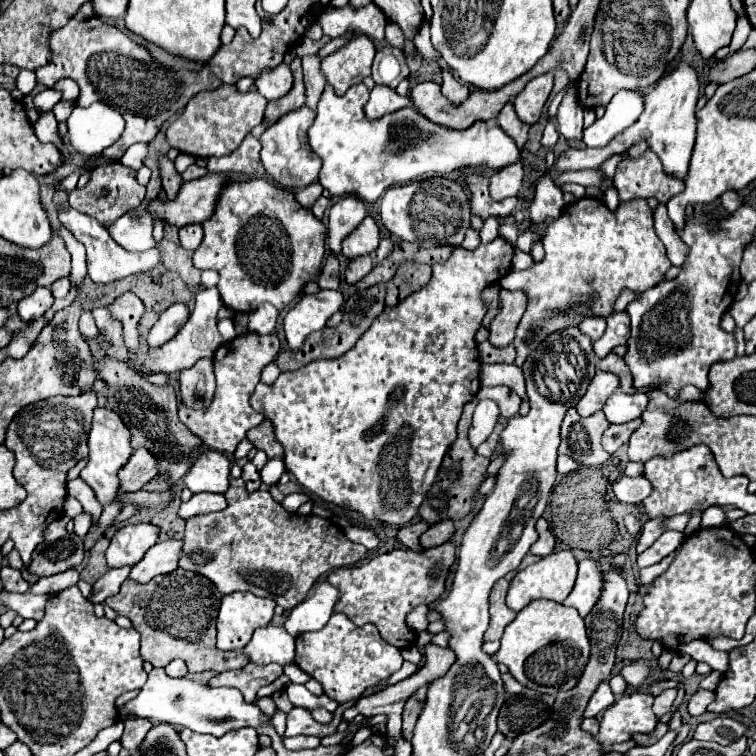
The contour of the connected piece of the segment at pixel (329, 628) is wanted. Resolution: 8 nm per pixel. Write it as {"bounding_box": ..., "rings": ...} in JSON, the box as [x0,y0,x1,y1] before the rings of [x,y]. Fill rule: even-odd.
{"bounding_box":[295,614,403,704],"rings":[[[333,614],[317,632],[303,632],[295,638],[295,664],[319,680],[325,694],[339,704],[359,698],[367,688],[385,680],[403,664],[399,648],[387,644],[373,624],[355,626],[345,614]]]}

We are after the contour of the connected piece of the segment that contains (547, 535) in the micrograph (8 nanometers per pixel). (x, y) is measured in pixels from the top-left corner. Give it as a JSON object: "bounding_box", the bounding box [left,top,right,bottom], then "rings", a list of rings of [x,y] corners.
{"bounding_box":[529,518,555,556],"rings":[[[539,518],[535,530],[537,530],[539,538],[537,538],[537,542],[531,546],[529,552],[531,552],[531,554],[537,554],[537,556],[547,556],[547,554],[551,554],[551,552],[553,552],[553,546],[555,546],[555,538],[553,538],[553,534],[551,534],[551,530],[549,530],[547,520],[545,520],[545,518]]]}

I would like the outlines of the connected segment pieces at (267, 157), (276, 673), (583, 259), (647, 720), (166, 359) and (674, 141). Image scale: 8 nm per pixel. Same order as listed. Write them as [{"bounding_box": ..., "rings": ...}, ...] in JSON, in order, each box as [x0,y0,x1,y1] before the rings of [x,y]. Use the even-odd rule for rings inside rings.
[{"bounding_box":[259,106,321,190],"rings":[[[301,106],[293,112],[287,112],[285,116],[281,116],[259,138],[259,142],[261,142],[261,164],[265,166],[267,174],[283,188],[297,190],[297,188],[305,188],[317,180],[321,160],[309,148],[309,142],[305,140],[305,132],[307,132],[309,124],[313,122],[313,116],[315,116],[315,112],[311,108]]]},{"bounding_box":[209,664,283,702],"rings":[[[247,664],[241,670],[229,670],[213,676],[209,680],[209,686],[233,686],[245,696],[245,702],[253,702],[257,690],[265,684],[275,682],[281,674],[283,668],[279,664],[269,664],[269,666]]]},{"bounding_box":[499,198,671,366],"rings":[[[581,198],[549,224],[543,248],[543,262],[527,270],[511,270],[499,280],[501,288],[521,288],[529,296],[513,342],[517,348],[515,364],[519,366],[549,332],[579,326],[585,316],[609,316],[621,290],[645,292],[663,282],[665,272],[671,268],[665,246],[653,230],[653,210],[645,200],[625,202],[611,212],[601,200]]]},{"bounding_box":[597,688,655,744],"rings":[[[629,688],[603,712],[597,740],[601,744],[615,744],[629,740],[633,732],[651,732],[655,728],[651,704],[653,696],[649,692]]]},{"bounding_box":[105,288,223,376],"rings":[[[205,288],[197,294],[195,298],[195,308],[189,316],[189,320],[185,322],[185,326],[177,332],[177,336],[173,336],[173,340],[165,342],[163,346],[157,346],[157,348],[149,348],[147,350],[147,356],[141,358],[137,352],[129,352],[123,338],[105,338],[105,342],[109,344],[109,352],[107,356],[109,358],[115,358],[115,360],[123,360],[123,362],[131,362],[141,374],[149,376],[149,374],[159,374],[159,372],[165,372],[165,374],[173,374],[173,372],[181,372],[185,368],[191,368],[199,358],[211,358],[215,354],[215,350],[223,344],[223,338],[217,330],[217,310],[219,310],[221,302],[219,302],[219,292],[217,288]]]},{"bounding_box":[555,60,699,178],"rings":[[[679,60],[679,64],[665,76],[661,76],[657,80],[657,84],[645,94],[643,100],[643,112],[637,118],[637,122],[633,126],[629,126],[623,134],[615,136],[615,140],[611,140],[605,148],[569,148],[565,154],[559,156],[559,160],[555,162],[555,168],[559,172],[567,172],[567,170],[585,170],[585,168],[593,168],[599,170],[601,164],[611,158],[613,154],[625,154],[631,146],[645,142],[649,146],[649,150],[653,150],[665,172],[677,176],[677,178],[685,178],[687,172],[687,164],[689,164],[689,156],[695,144],[695,130],[697,130],[697,118],[695,118],[695,104],[699,98],[699,76],[697,70],[685,62]]]}]

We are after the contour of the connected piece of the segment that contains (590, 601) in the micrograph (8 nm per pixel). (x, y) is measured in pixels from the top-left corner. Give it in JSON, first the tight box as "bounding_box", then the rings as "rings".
{"bounding_box":[563,560,601,616],"rings":[[[593,560],[579,562],[579,574],[571,594],[563,600],[565,606],[573,606],[581,616],[587,616],[597,602],[597,594],[601,592],[601,568]]]}

